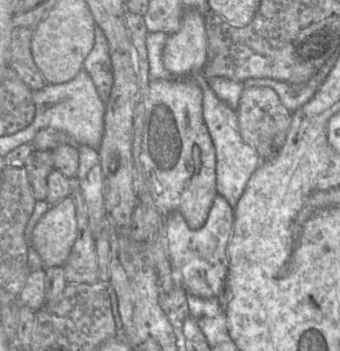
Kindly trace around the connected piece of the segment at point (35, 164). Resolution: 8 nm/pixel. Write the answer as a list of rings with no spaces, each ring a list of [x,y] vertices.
[[[34,150],[24,168],[36,201],[44,201],[48,194],[47,177],[55,170],[51,151]]]

